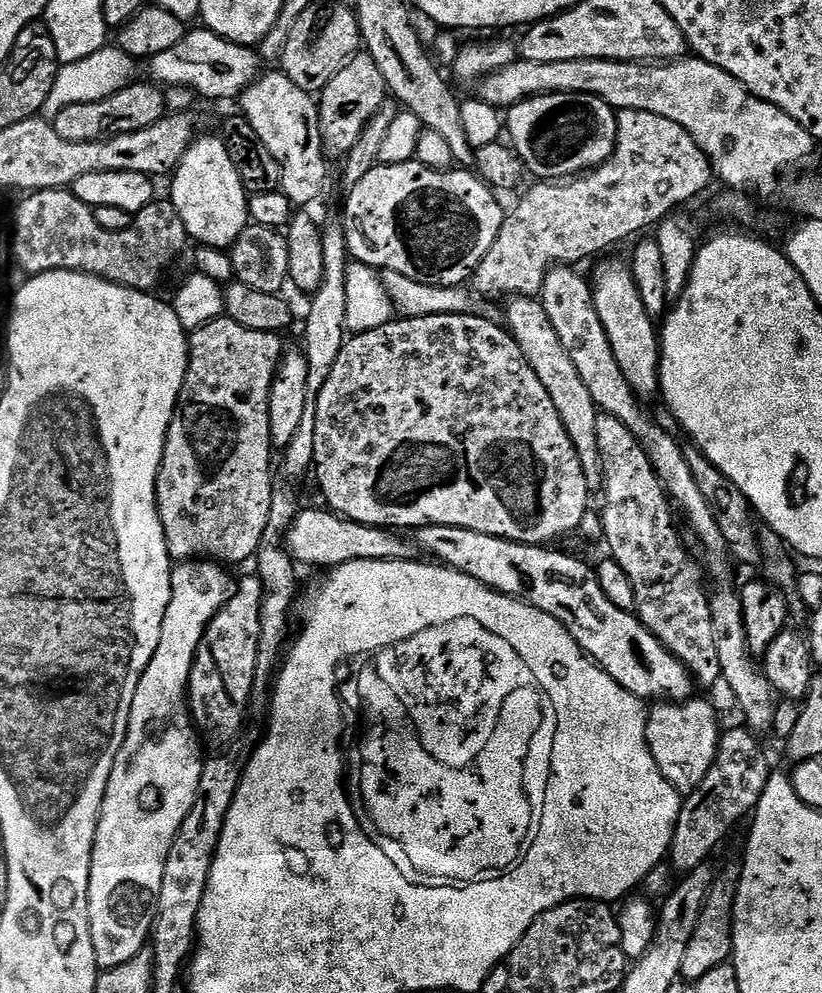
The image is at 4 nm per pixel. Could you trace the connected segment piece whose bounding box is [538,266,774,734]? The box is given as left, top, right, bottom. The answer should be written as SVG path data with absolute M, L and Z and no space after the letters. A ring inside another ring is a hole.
M557 266L551 268L546 274L544 285L538 297L540 304L558 334L558 342L566 346L566 354L570 354L570 362L578 369L578 375L590 390L590 398L594 398L597 409L603 415L614 416L621 420L630 434L638 438L642 450L650 458L652 468L658 474L670 497L671 503L677 509L684 511L688 524L692 527L694 535L700 539L704 547L704 556L708 559L706 576L716 589L711 589L708 597L712 625L714 626L714 646L718 649L718 666L723 683L728 683L740 712L744 715L743 723L757 734L772 732L772 719L774 718L774 693L772 683L764 677L763 671L756 668L754 657L748 650L746 642L746 626L742 622L742 602L737 585L732 585L733 561L728 555L726 538L722 538L721 527L714 520L714 515L698 485L694 482L693 471L686 460L682 444L679 444L666 429L660 424L655 424L648 417L645 405L636 391L626 382L626 374L618 367L614 359L614 350L610 350L610 338L606 338L606 330L602 327L602 318L598 318L598 310L594 306L592 285L576 273L572 266Z

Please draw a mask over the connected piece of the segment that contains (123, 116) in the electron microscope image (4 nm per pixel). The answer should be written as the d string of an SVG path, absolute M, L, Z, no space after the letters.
M129 83L127 88L116 92L110 98L106 98L102 102L90 102L89 104L79 104L78 106L66 106L66 110L62 110L56 116L54 127L58 138L66 138L66 142L90 142L91 140L109 140L111 136L121 136L127 132L137 132L146 126L150 126L154 121L159 120L165 115L164 110L164 94L163 91L155 83L148 84Z

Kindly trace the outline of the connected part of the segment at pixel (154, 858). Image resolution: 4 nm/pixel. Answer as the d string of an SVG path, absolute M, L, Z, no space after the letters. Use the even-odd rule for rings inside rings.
M180 562L173 567L170 606L166 606L162 638L158 642L158 650L154 650L154 658L150 658L150 666L146 666L138 682L138 690L134 690L128 733L122 750L118 750L114 770L110 770L110 782L106 786L92 847L88 917L96 966L100 970L122 966L122 962L130 962L130 958L145 951L152 935L158 894L162 890L166 854L170 854L170 846L186 814L190 814L190 806L194 806L194 794L198 794L198 778L202 778L205 757L200 756L202 740L188 710L188 683L204 632L214 614L222 610L234 587L233 577L224 572L227 571L215 562Z

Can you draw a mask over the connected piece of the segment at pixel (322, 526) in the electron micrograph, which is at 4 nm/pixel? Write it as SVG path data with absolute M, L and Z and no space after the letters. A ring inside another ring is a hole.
M327 507L308 508L297 512L294 522L288 528L286 547L297 565L308 568L331 570L355 560L416 560L418 548L411 539L403 540L403 535L387 528L371 528L337 516Z

